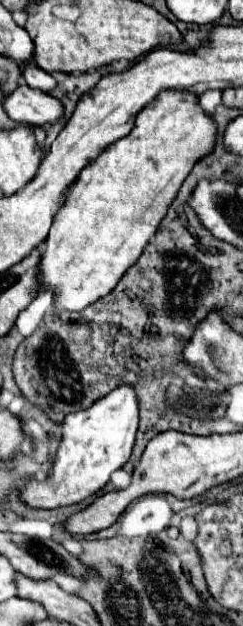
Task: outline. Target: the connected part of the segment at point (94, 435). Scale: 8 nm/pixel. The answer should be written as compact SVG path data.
M119 386L105 398L97 400L89 410L79 410L63 420L61 442L55 454L53 470L45 480L29 480L21 490L19 498L29 508L59 508L79 504L97 490L101 490L111 474L125 466L131 456L135 432L139 424L139 406L135 392L129 386Z

